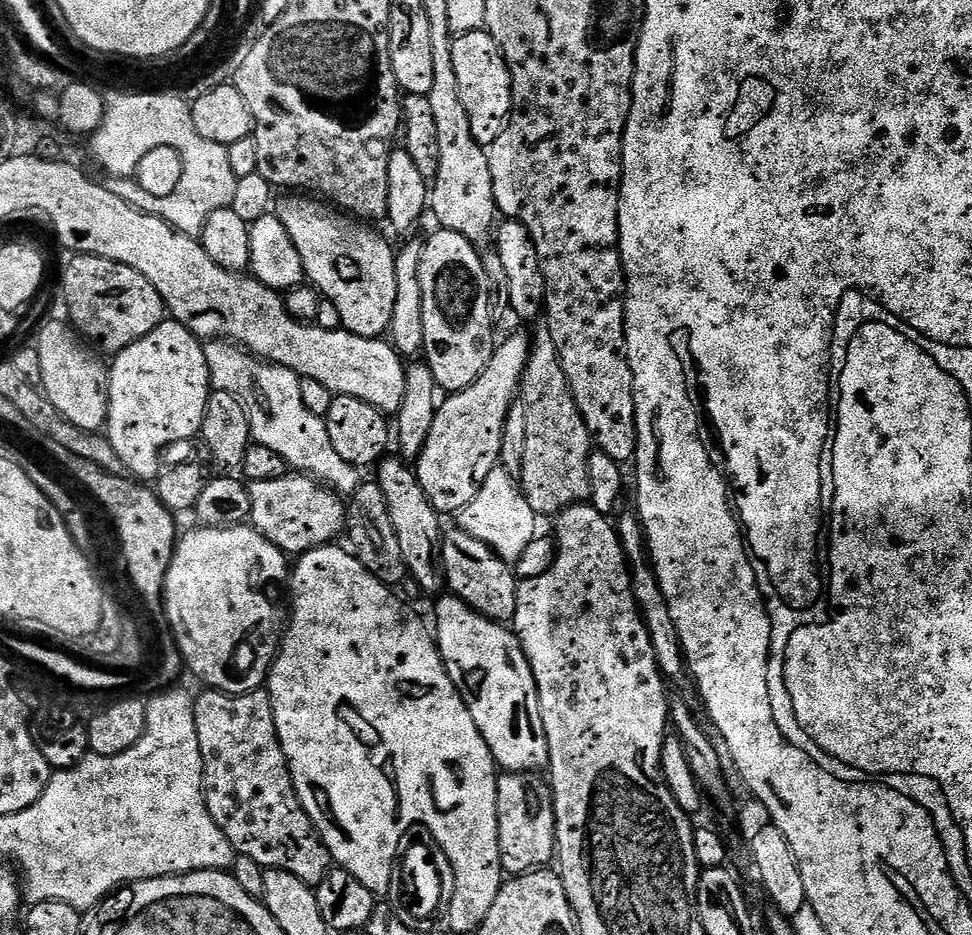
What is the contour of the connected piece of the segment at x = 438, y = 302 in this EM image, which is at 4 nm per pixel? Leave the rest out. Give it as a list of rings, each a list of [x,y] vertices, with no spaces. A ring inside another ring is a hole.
[[[436,230],[424,244],[420,281],[426,363],[433,370],[437,389],[445,388],[448,394],[461,392],[486,370],[498,343],[492,323],[492,287],[484,269],[484,257],[477,245],[462,238],[462,234]]]

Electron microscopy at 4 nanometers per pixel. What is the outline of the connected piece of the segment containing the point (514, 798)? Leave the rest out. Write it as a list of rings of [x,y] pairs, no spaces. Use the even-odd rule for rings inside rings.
[[[505,771],[498,780],[498,840],[504,871],[509,877],[535,872],[553,863],[556,847],[556,797],[539,771]]]

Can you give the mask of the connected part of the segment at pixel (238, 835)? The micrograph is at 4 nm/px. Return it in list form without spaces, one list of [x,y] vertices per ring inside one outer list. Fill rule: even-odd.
[[[204,690],[201,696],[195,697],[194,703],[194,722],[204,763],[204,797],[214,822],[218,822],[239,855],[254,858],[261,868],[286,870],[307,884],[321,884],[334,861],[296,793],[288,759],[278,738],[272,697],[264,690],[237,696],[230,692]]]

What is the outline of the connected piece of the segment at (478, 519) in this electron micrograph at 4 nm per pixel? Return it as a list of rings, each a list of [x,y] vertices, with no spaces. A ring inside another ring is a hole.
[[[497,466],[490,472],[474,501],[458,514],[459,527],[472,537],[486,542],[502,559],[511,564],[516,563],[530,546],[530,542],[536,539],[540,530],[538,522],[540,516],[530,506],[521,483],[503,466]]]

